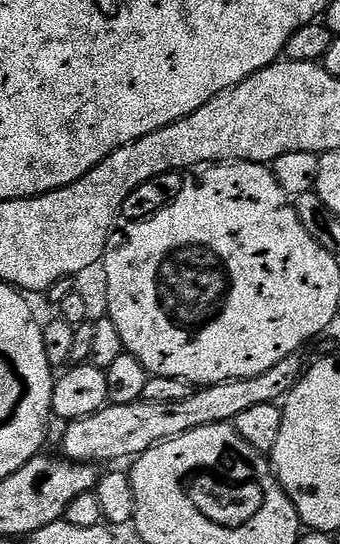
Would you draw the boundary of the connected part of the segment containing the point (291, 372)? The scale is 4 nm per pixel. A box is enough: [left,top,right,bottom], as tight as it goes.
[61,354,304,466]

